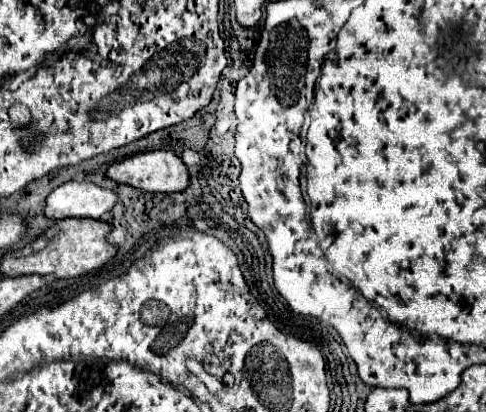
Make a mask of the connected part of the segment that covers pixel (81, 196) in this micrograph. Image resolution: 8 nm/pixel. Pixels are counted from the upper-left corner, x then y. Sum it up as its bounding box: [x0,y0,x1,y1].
[45,181,119,219]

